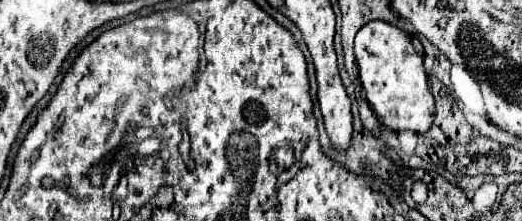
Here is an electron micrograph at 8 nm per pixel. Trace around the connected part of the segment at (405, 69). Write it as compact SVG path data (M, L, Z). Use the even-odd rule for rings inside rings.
M369 21L355 37L355 59L365 97L383 125L393 131L425 133L435 119L435 99L423 67L423 57L415 51L411 35L387 21Z

